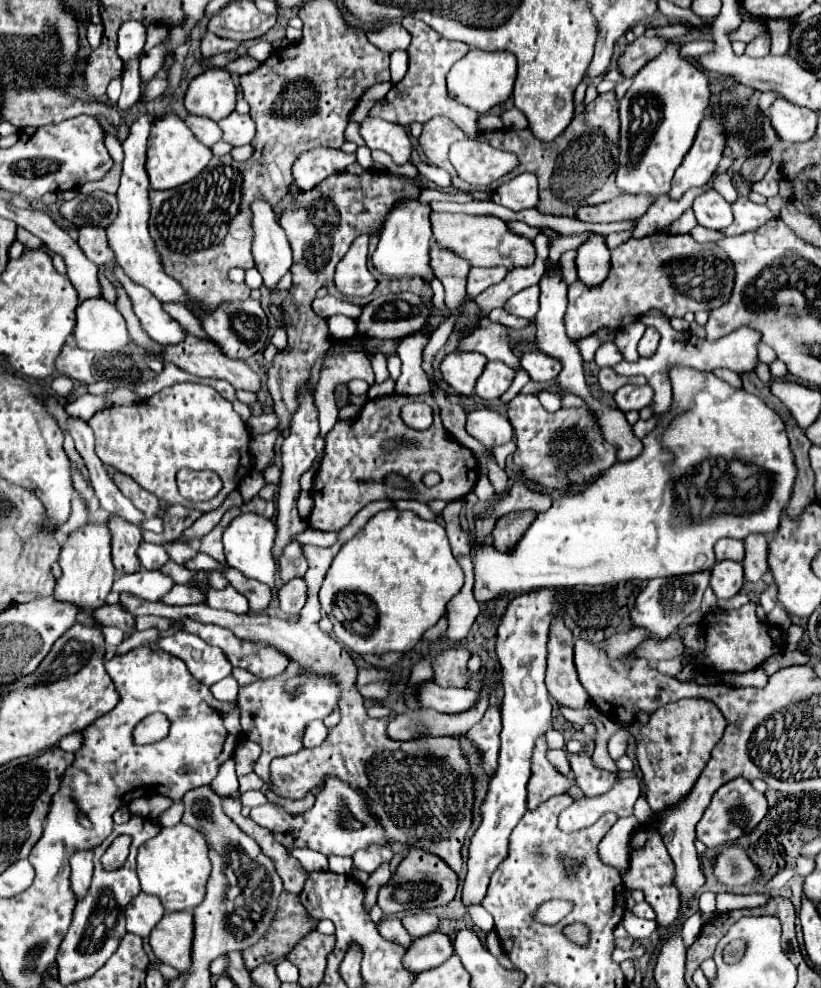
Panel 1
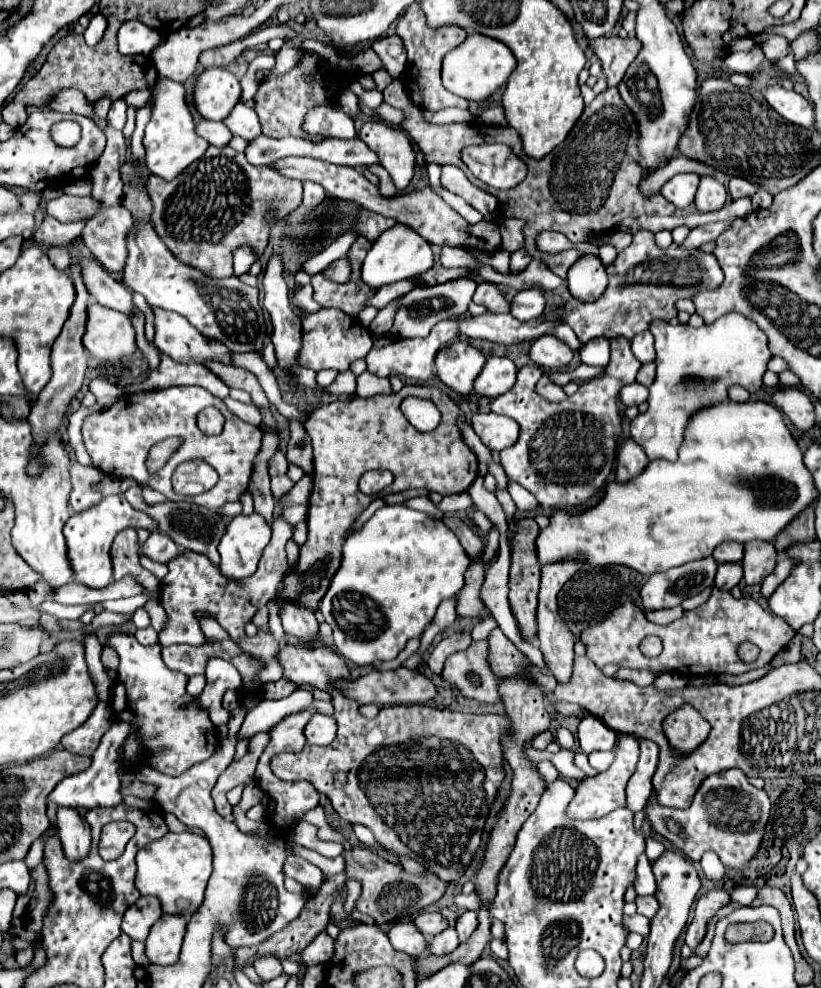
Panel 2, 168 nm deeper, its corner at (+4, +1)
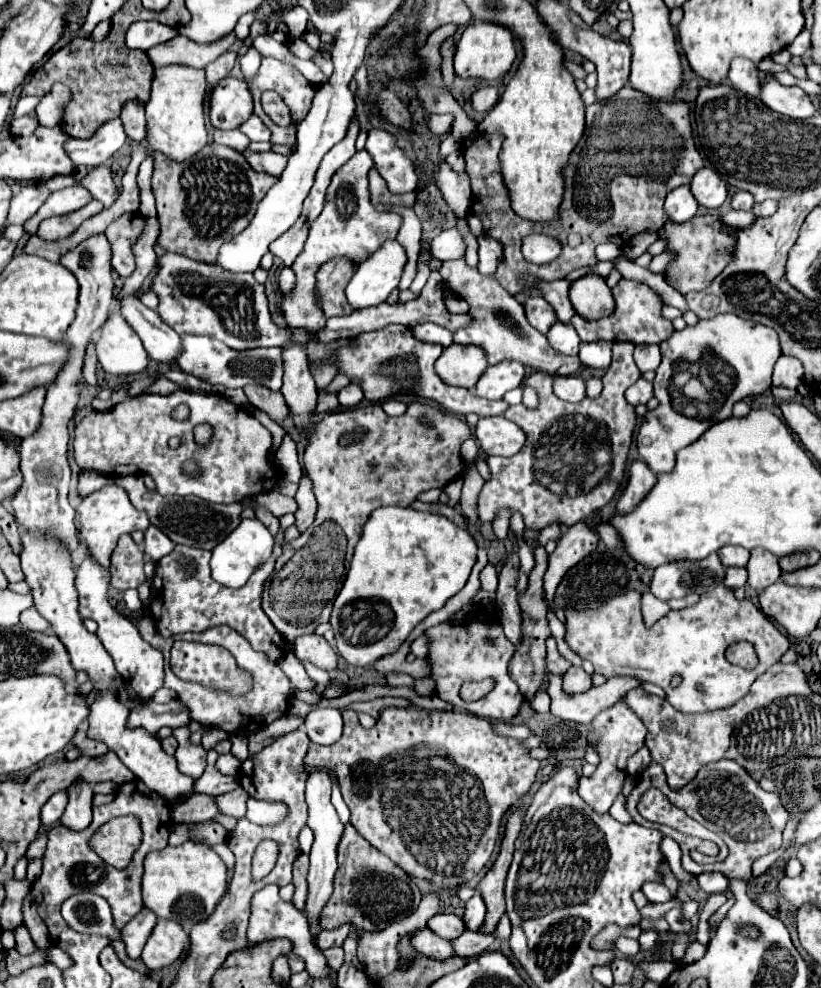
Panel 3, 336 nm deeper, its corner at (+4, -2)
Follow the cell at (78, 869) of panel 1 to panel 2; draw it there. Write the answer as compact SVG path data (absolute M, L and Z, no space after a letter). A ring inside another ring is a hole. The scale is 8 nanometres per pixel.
M59 808L57 828L59 828L59 840L63 844L63 852L67 854L67 860L71 862L83 860L91 848L89 824L77 814L75 808Z

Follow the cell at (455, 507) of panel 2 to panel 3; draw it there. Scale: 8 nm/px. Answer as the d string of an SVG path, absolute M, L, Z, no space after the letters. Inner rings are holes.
M615 341L613 343L613 361L603 375L603 391L597 399L585 397L579 403L567 403L561 401L553 393L553 377L541 371L535 371L531 377L525 379L523 385L531 385L539 393L539 407L537 409L527 409L525 405L511 405L505 411L505 419L517 423L525 435L527 441L523 449L513 455L513 457L487 457L487 465L491 471L489 481L485 481L481 493L479 493L479 517L481 521L495 521L497 513L501 509L509 509L511 513L519 511L523 515L523 521L529 529L541 531L543 527L551 523L561 523L565 527L571 527L579 519L591 515L595 509L601 509L607 505L613 495L617 493L623 477L625 477L625 467L627 467L627 455L631 449L633 441L633 431L637 425L637 413L635 407L627 403L623 397L625 389L631 387L639 377L639 369L633 361L633 343L627 341Z

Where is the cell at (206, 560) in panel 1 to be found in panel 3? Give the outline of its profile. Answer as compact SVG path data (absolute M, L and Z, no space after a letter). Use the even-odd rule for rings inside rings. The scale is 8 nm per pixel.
M149 525L149 529L145 531L145 553L153 561L159 561L161 557L169 555L173 551L173 547L175 547L175 543L163 531L159 531L159 527Z

